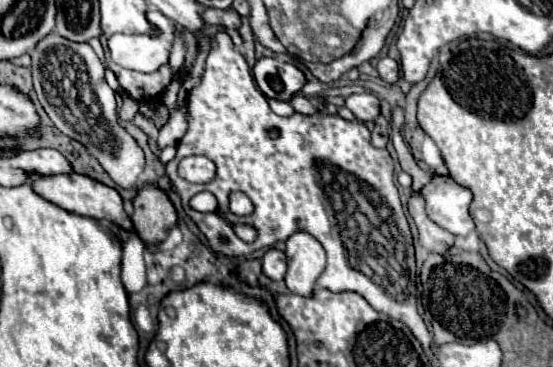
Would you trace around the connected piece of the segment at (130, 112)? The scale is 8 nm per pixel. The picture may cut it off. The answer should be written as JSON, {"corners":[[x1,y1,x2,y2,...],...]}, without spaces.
{"corners":[[122,94,122,98,124,98,124,104,122,104,122,108,120,108,120,112,118,112,118,118,122,118,122,120,132,120,136,114,138,114,138,100,134,100,132,96,128,96,128,94]]}

